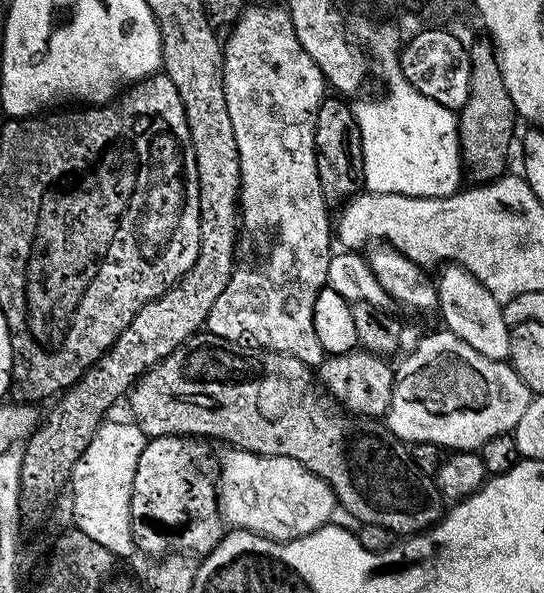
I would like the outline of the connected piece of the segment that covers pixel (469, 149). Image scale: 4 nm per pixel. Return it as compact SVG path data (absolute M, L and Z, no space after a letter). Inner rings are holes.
M489 38L469 41L472 78L468 86L468 102L457 113L458 145L462 147L462 163L475 176L475 181L497 180L507 171L506 159L510 156L510 143L515 143L514 120L516 113L508 89L504 87L504 74L500 74L498 55Z

